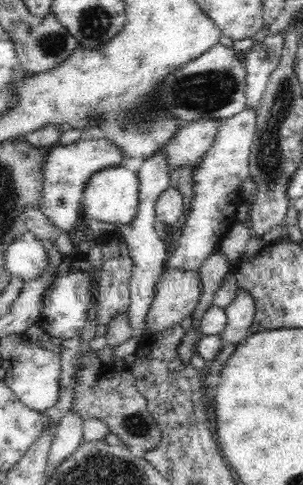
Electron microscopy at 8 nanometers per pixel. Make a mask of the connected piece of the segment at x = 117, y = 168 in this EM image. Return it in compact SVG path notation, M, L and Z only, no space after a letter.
M111 165L107 169L100 169L87 180L81 201L81 216L114 223L115 225L127 225L133 221L139 203L139 175L129 171L123 165Z

